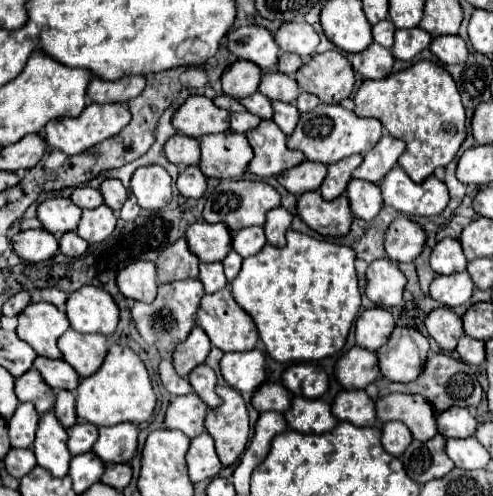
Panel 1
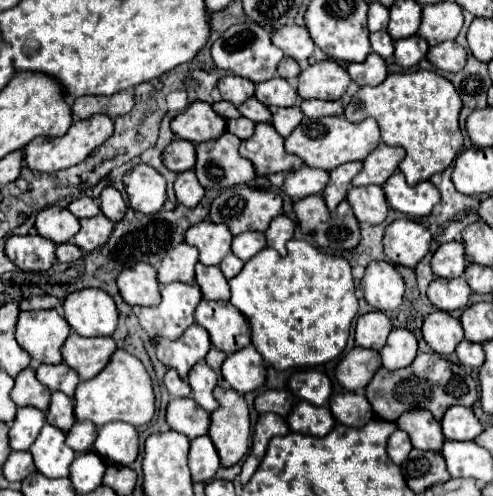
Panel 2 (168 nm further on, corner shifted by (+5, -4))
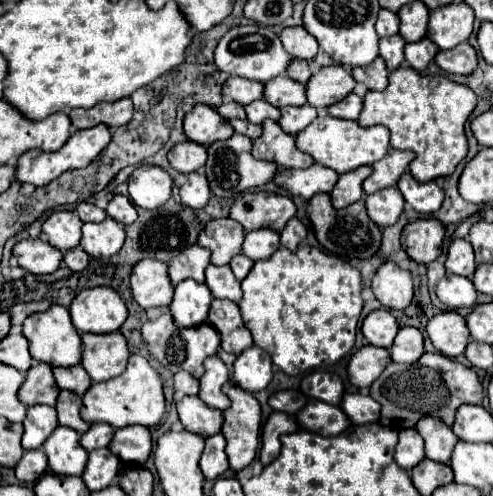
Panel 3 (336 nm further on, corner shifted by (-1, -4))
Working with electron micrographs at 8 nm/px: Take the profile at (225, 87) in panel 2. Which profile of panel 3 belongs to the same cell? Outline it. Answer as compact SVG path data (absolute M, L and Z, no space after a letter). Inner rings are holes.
M230 76L224 82L222 94L226 100L234 100L240 106L246 106L258 98L264 96L264 86L246 78L238 78L238 76Z

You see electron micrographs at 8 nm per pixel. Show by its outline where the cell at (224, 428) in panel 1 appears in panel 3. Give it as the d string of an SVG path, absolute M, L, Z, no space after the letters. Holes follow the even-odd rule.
M234 382L224 384L224 394L232 400L224 412L222 434L226 438L226 454L232 470L244 470L256 458L260 432L260 404L258 400L238 388Z

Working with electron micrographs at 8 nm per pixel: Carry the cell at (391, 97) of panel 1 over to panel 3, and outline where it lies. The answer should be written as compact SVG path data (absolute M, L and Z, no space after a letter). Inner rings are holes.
M402 66L390 74L390 82L382 92L368 92L360 112L360 126L382 124L390 130L390 144L396 150L412 150L416 158L410 162L410 174L428 182L438 176L450 176L468 154L464 124L476 108L476 96L470 88L452 82L446 76L420 74L410 66Z

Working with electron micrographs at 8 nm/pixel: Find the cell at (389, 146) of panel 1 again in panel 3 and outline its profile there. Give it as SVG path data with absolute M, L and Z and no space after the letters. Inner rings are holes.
M390 148L390 152L382 160L378 160L378 164L372 164L374 172L362 184L364 192L374 194L374 192L378 192L382 188L396 186L398 178L408 170L408 164L412 160L414 160L414 152Z

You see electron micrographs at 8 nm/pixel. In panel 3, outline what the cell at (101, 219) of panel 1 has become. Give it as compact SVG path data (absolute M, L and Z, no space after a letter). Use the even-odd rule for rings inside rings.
M112 218L100 224L84 224L80 246L92 258L110 258L124 244L124 226Z

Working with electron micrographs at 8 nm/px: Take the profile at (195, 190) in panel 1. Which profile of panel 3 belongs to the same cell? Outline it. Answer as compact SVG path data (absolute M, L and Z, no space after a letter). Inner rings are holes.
M194 172L186 176L186 182L180 186L182 204L190 208L204 208L210 200L210 188L204 172Z

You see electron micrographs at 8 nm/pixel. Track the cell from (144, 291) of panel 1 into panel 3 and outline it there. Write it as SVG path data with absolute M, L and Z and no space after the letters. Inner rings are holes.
M154 258L138 262L130 276L130 286L134 300L142 308L162 308L174 298L174 286L170 284L166 264Z

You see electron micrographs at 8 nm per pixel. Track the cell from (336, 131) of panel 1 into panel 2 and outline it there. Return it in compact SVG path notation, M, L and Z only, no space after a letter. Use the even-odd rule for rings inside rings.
M324 116L324 118L304 118L294 132L286 138L286 152L296 154L302 162L312 168L332 170L340 164L352 160L364 160L380 142L380 130L376 120L366 118L362 122L350 122L344 116Z

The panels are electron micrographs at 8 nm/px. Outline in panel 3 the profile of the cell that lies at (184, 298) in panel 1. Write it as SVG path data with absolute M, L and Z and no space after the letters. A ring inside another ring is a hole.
M184 280L176 286L174 300L170 304L170 312L180 326L198 326L206 322L208 310L212 302L212 292L206 284L198 284L194 280Z

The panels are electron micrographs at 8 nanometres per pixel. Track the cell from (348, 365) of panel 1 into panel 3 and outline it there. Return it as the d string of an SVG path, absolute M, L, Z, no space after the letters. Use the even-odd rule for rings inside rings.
M362 346L348 362L348 378L354 386L370 386L390 364L390 352L378 346Z

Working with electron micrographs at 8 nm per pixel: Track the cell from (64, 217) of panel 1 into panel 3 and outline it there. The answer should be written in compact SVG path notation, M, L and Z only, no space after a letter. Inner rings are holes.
M58 210L48 216L42 224L42 232L48 234L48 242L58 248L62 254L80 244L82 238L82 222L76 212Z

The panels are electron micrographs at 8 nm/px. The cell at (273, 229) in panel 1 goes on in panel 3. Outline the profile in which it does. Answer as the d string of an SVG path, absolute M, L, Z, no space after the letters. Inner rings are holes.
M292 218L292 220L288 220L288 224L280 232L280 236L282 236L282 240L280 240L282 246L290 248L294 252L298 248L298 244L306 238L306 226L298 218Z

